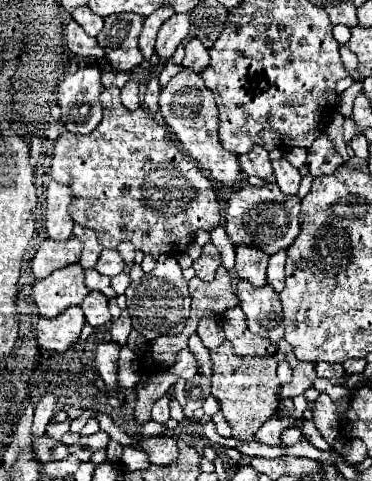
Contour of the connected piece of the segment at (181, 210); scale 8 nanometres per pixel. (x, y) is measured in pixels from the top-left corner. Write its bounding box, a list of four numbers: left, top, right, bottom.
[50,86,220,258]

